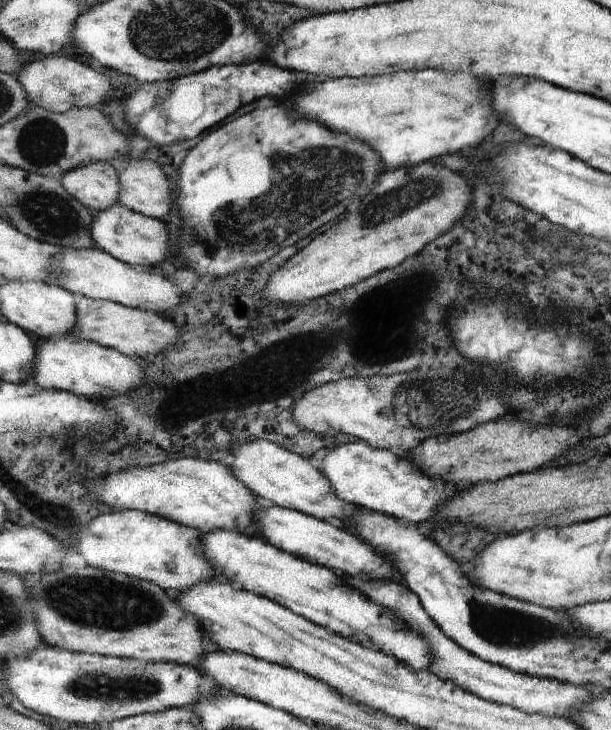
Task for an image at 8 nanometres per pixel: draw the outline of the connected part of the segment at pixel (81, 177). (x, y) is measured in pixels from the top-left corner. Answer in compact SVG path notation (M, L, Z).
M107 162L92 163L66 173L65 187L95 213L121 203L122 183L118 170Z

